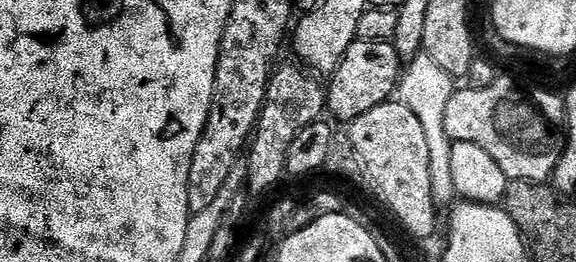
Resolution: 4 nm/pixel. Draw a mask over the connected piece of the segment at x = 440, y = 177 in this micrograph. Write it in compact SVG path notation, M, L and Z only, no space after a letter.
M409 62L402 78L399 80L398 87L402 92L403 98L408 104L408 108L418 117L422 125L422 133L426 135L426 145L430 155L430 175L432 177L432 193L442 204L451 201L457 194L454 179L451 176L451 149L453 141L448 139L444 128L444 118L446 117L447 105L452 99L452 94L448 91L448 83L444 83L447 72L440 75L442 68L435 64L427 65L420 63L420 71Z

